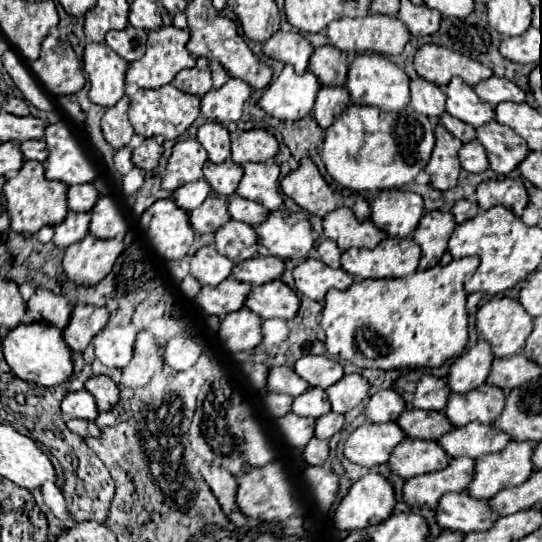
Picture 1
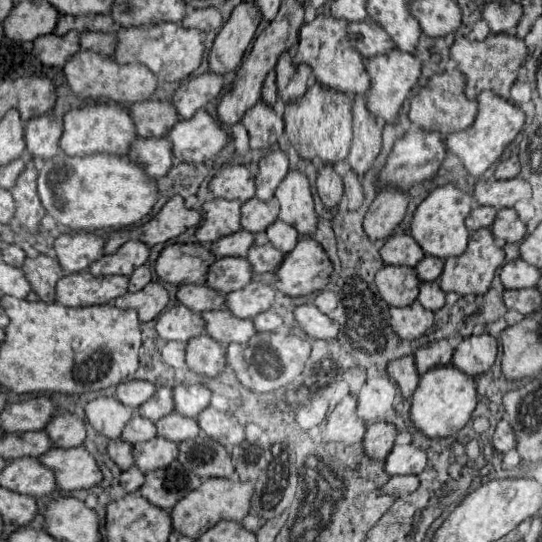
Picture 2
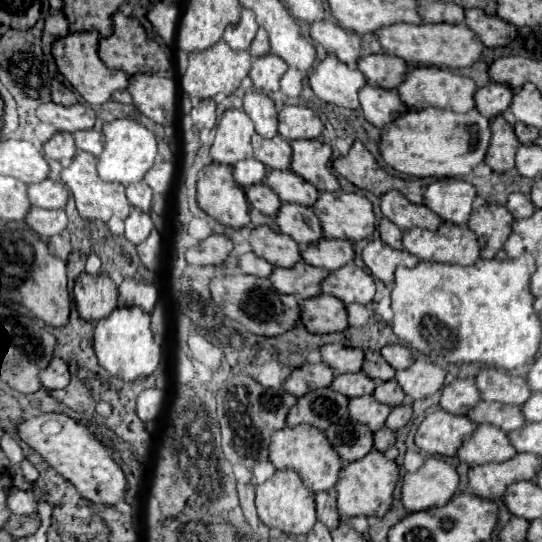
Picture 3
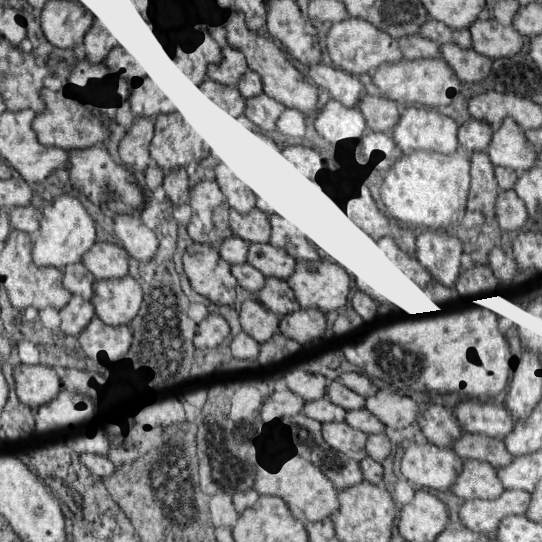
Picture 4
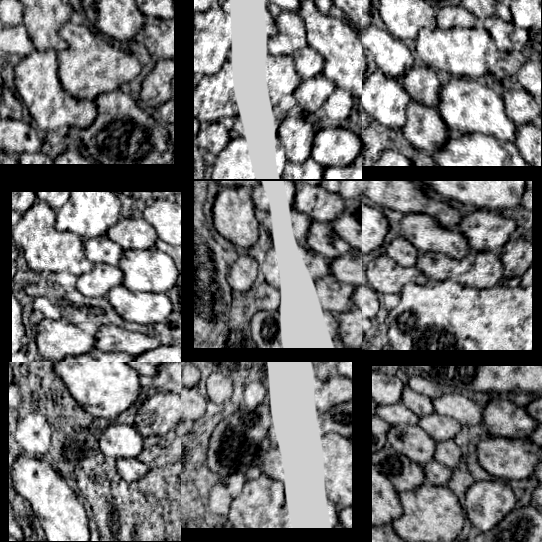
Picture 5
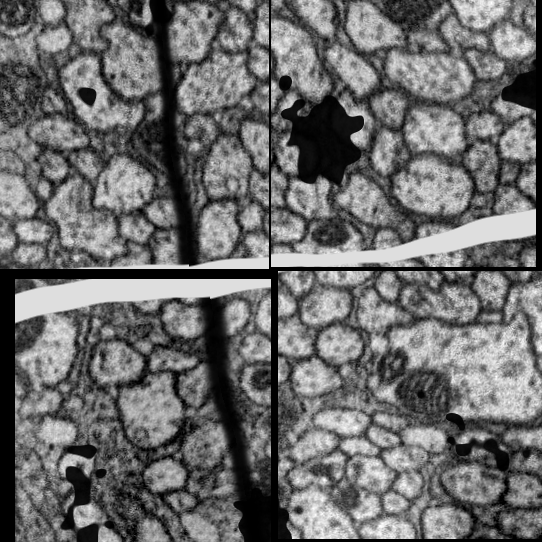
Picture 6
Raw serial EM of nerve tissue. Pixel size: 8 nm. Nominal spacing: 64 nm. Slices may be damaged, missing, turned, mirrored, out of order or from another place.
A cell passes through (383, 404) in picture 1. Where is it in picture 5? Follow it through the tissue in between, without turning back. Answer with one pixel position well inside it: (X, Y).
(508, 419)

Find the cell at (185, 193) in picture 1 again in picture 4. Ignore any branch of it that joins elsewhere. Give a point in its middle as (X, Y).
(234, 251)

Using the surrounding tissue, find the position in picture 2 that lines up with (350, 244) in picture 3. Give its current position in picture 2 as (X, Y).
(179, 286)

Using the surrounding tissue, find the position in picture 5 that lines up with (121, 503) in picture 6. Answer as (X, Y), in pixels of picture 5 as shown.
(79, 474)

